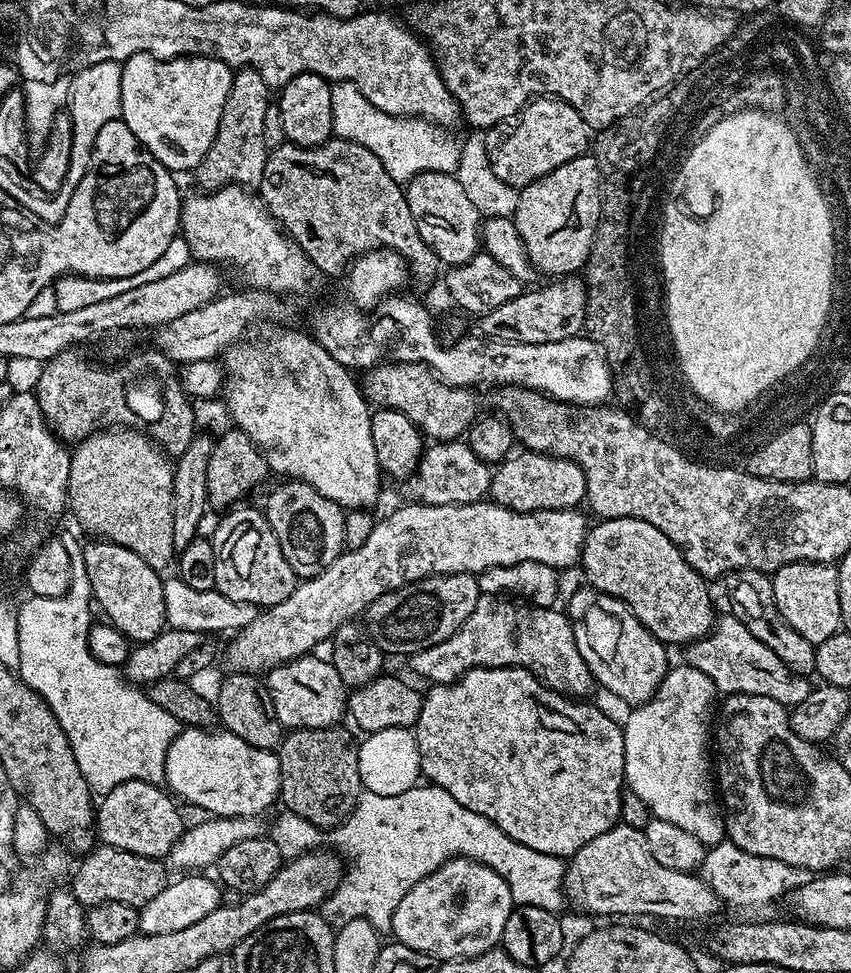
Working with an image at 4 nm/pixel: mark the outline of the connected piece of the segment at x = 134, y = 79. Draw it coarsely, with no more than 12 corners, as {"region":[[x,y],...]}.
{"region":[[134,54],[120,119],[181,174],[214,142],[233,69]]}

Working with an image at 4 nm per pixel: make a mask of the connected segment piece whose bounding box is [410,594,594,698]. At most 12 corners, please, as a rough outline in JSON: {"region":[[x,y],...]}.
{"region":[[503,595],[418,650],[429,685],[472,668],[526,668],[588,698],[592,672],[567,615]]}

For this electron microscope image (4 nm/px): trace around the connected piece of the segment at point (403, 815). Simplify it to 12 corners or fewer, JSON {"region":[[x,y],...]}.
{"region":[[364,790],[327,833],[346,861],[329,924],[392,926],[454,856],[555,913],[566,864],[446,790]]}

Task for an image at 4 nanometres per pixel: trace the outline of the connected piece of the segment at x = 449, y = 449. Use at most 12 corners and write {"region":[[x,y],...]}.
{"region":[[432,442],[410,477],[421,504],[477,504],[493,469],[467,443]]}

